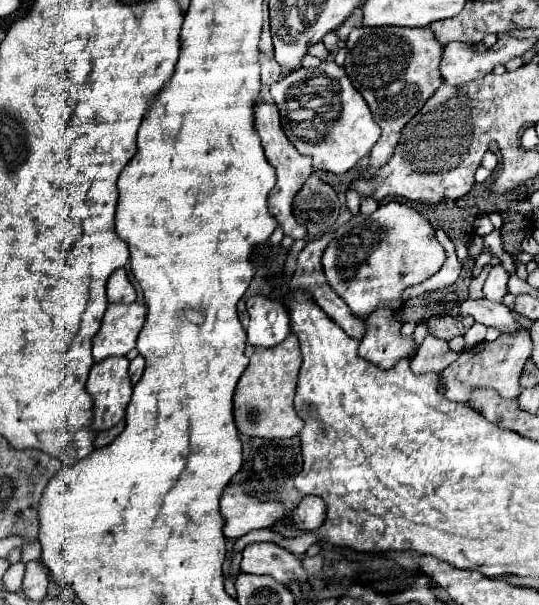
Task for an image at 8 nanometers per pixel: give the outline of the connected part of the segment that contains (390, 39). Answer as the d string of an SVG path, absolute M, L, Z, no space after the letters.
M357 27L349 33L345 71L367 101L375 123L381 127L381 137L371 149L369 173L375 173L387 163L403 125L415 117L425 101L441 87L443 77L439 73L439 63L443 49L445 47L435 39L435 33L429 27Z

